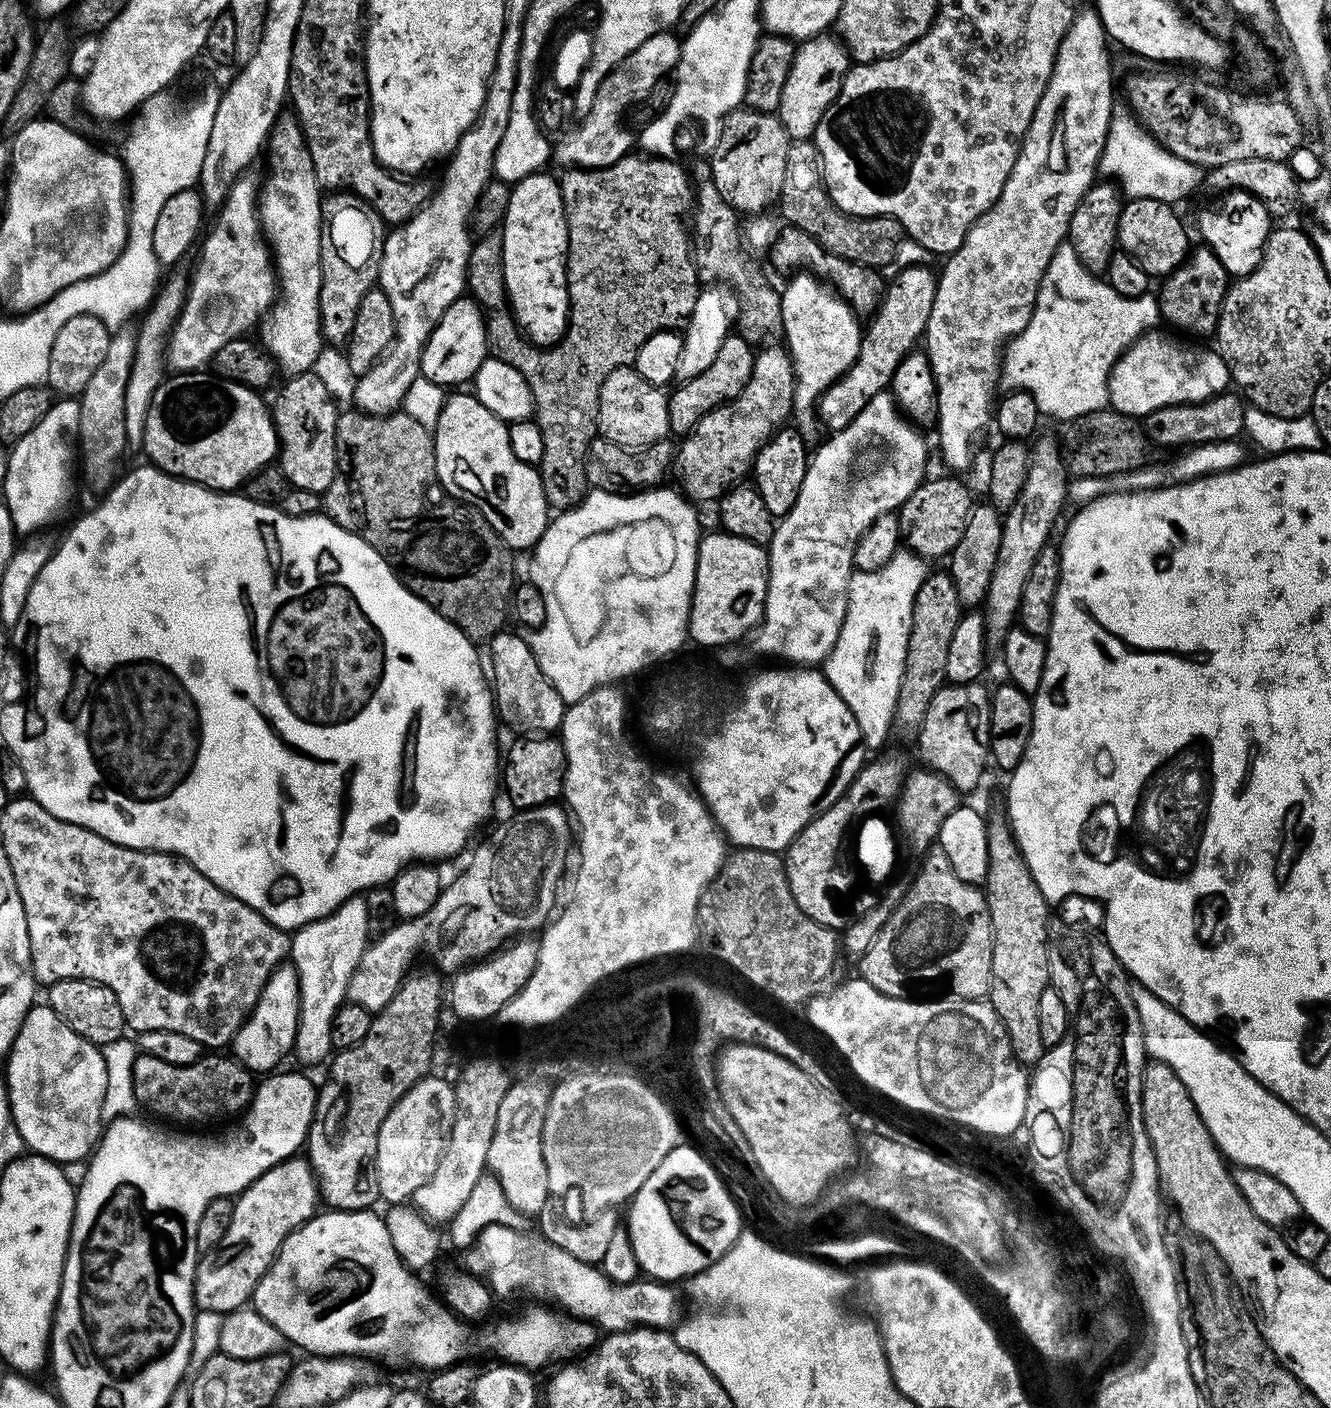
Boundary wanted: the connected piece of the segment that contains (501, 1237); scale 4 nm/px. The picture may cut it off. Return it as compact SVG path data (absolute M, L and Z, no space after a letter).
M506 1225L486 1226L477 1235L467 1251L471 1275L485 1281L497 1297L510 1296L514 1292L522 1292L532 1302L548 1302L550 1300L557 1309L563 1310L569 1317L580 1322L595 1322L608 1332L620 1332L624 1328L643 1326L645 1328L671 1329L677 1323L676 1311L680 1308L680 1300L669 1283L651 1278L637 1278L629 1284L613 1283L595 1264L580 1261L566 1250L560 1249L535 1231L520 1231L507 1228Z

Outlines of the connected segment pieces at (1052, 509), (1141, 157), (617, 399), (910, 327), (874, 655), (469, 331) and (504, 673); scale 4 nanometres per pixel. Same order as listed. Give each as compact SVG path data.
M1040 440L1030 448L1032 461L1028 467L1028 473L1022 486L1022 494L1018 494L1018 502L1010 506L1008 511L1003 513L1002 519L1002 546L998 546L998 562L994 562L994 578L990 578L988 593L982 605L984 613L984 643L989 649L1003 649L1006 642L1006 634L1017 623L1020 614L1020 603L1022 602L1022 586L1026 586L1026 578L1030 570L1034 567L1034 562L1038 558L1040 551L1049 543L1048 535L1052 532L1052 527L1056 524L1056 519L1060 516L1062 504L1068 497L1068 486L1070 483L1070 473L1068 467L1064 465L1062 448L1059 443L1052 440Z
M1120 110L1113 111L1112 121L1110 122L1110 130L1106 138L1106 146L1100 155L1099 171L1104 172L1105 177L1111 178L1118 182L1118 187L1125 197L1137 200L1138 198L1154 198L1161 200L1170 205L1175 205L1176 200L1180 200L1183 196L1188 196L1196 188L1196 183L1201 183L1202 172L1196 165L1186 162L1182 158L1178 158L1173 152L1168 152L1158 141L1152 137L1144 128L1143 124L1136 119L1131 111Z
M632 366L610 370L610 374L606 374L606 382L602 382L598 402L596 427L599 435L633 450L665 439L670 432L668 398L669 393L663 387L652 385Z
M928 266L907 268L891 277L892 280L885 287L880 305L876 307L876 311L872 313L863 329L860 349L854 358L854 362L825 390L824 395L820 398L818 419L829 433L841 432L847 424L854 422L856 415L867 406L870 398L874 398L879 392L885 391L891 385L894 370L898 370L902 358L906 358L921 343L924 332L928 328L930 310L934 306L934 294L936 293L938 279L937 273L931 272L930 269L931 267Z
M898 550L882 566L873 572L853 571L852 580L848 583L848 605L842 622L842 630L838 630L838 640L824 659L822 671L824 677L838 690L842 702L850 706L854 718L858 722L860 739L865 749L880 748L888 740L888 732L893 731L892 719L898 702L898 686L902 682L902 670L906 662L906 646L910 638L910 622L914 610L914 598L918 588L927 578L930 568L923 556L907 550Z
M461 296L448 307L446 314L442 314L438 326L430 334L430 338L422 350L420 375L425 376L430 382L434 382L441 386L449 386L448 384L460 384L456 386L464 386L467 380L469 383L469 381L475 377L476 371L480 369L482 362L488 355L489 349L487 326L485 324L485 309L481 308L474 298L470 296Z
M508 631L493 633L486 644L486 660L490 665L490 687L499 723L503 727L505 724L506 727L513 728L516 734L555 733L564 721L567 705L561 695L550 686L546 674L542 674L542 666L538 666L527 639L523 635L515 636Z

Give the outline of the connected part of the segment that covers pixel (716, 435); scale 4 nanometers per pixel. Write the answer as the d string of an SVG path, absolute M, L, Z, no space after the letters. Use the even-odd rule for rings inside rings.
M769 343L767 346L769 348L764 348L755 353L754 359L752 361L752 373L750 374L750 378L746 382L746 386L740 393L738 393L737 396L733 400L728 400L724 404L720 404L717 408L714 410L710 410L707 414L707 416L702 417L702 419L699 420L699 422L696 423L694 427L692 427L692 431L687 433L683 437L684 440L678 447L675 449L674 452L674 476L676 472L676 480L680 485L678 485L679 491L683 493L685 497L689 501L697 502L696 500L712 500L712 502L719 501L720 497L724 495L725 492L728 491L729 488L741 483L751 473L752 471L752 462L756 459L756 455L758 454L758 450L760 447L762 447L763 444L766 443L769 438L775 434L776 432L779 432L782 425L785 423L784 420L793 415L792 410L792 403L794 402L794 386L796 385L796 372L794 369L792 369L792 358L788 354L787 347L781 346L779 343L772 344Z

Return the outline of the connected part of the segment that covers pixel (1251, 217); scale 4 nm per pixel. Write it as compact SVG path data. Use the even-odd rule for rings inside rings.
M1231 191L1223 197L1224 205L1215 212L1208 208L1200 216L1200 236L1205 245L1217 256L1218 262L1228 271L1229 277L1249 276L1262 262L1268 235L1274 227L1274 217L1261 200L1246 192Z

